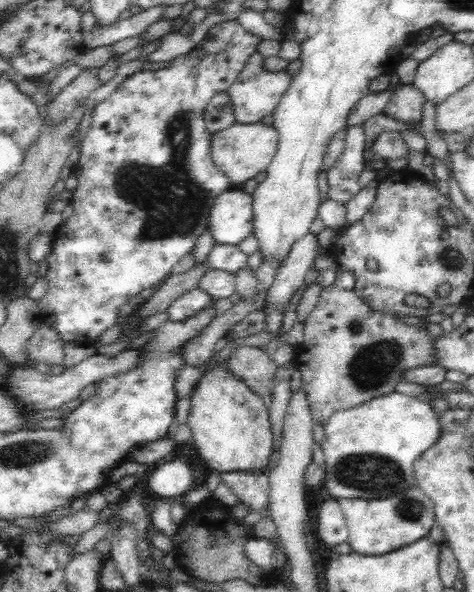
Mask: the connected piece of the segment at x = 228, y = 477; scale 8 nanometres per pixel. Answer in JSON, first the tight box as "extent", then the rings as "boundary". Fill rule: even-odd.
{"extent":[222,470,269,511],"boundary":[[[236,470],[222,475],[226,484],[236,494],[240,502],[252,506],[253,511],[262,511],[269,504],[269,473]]]}

